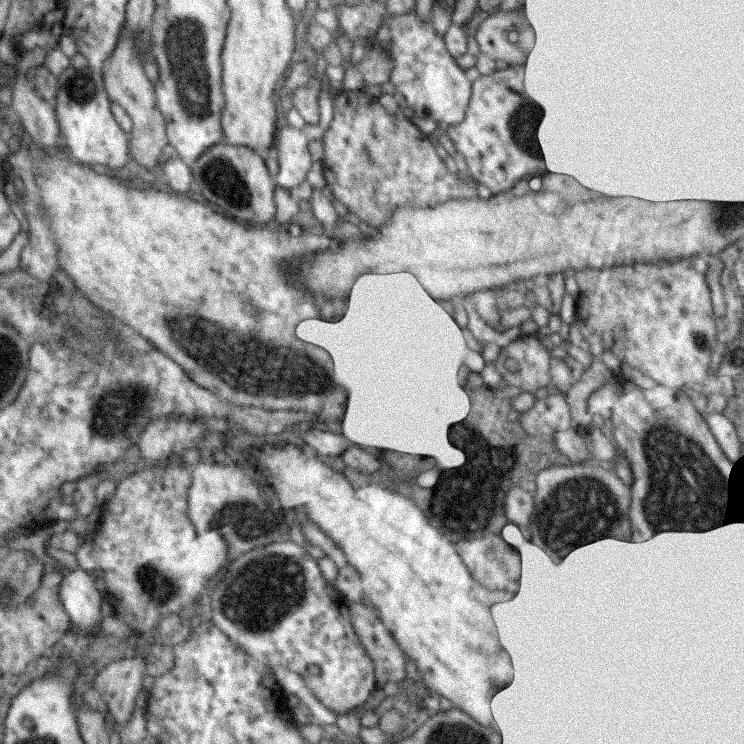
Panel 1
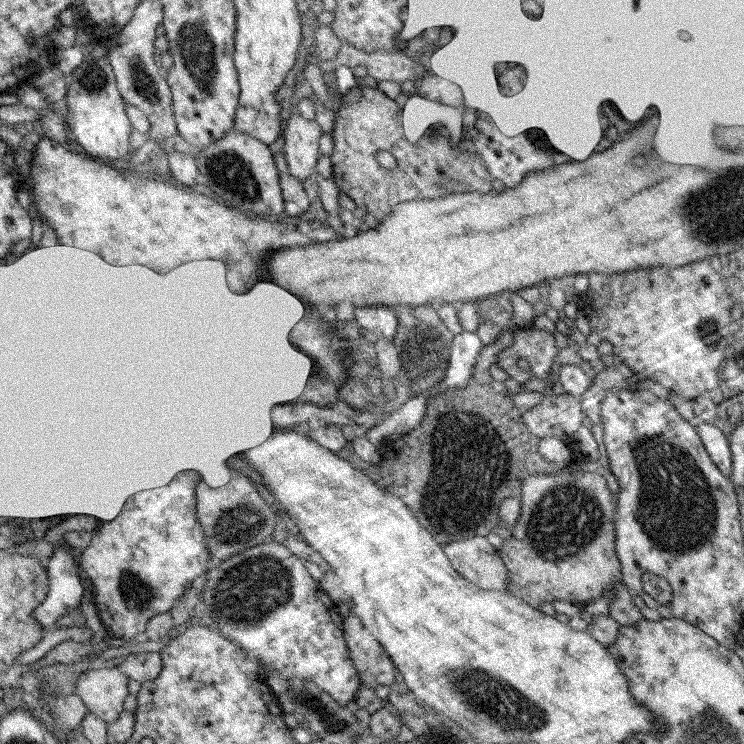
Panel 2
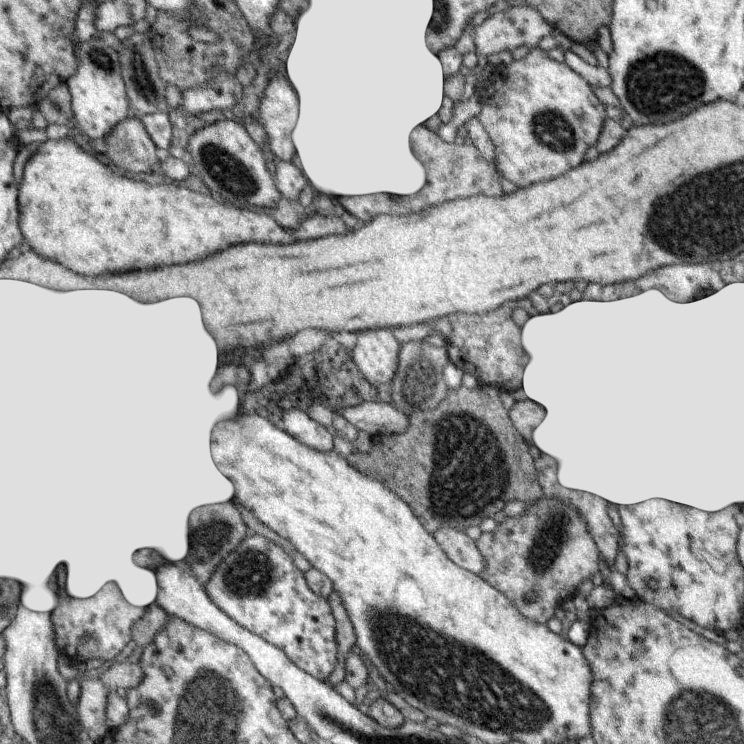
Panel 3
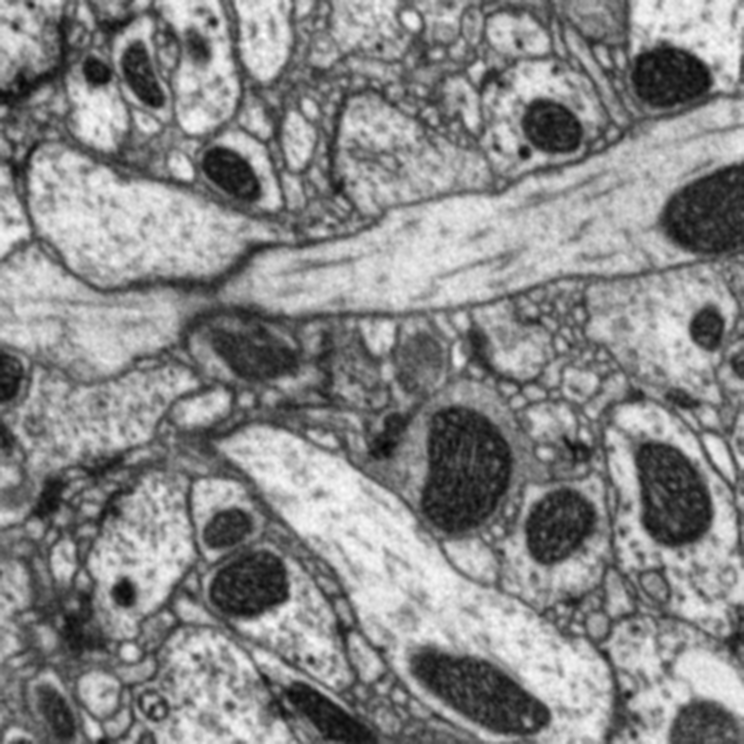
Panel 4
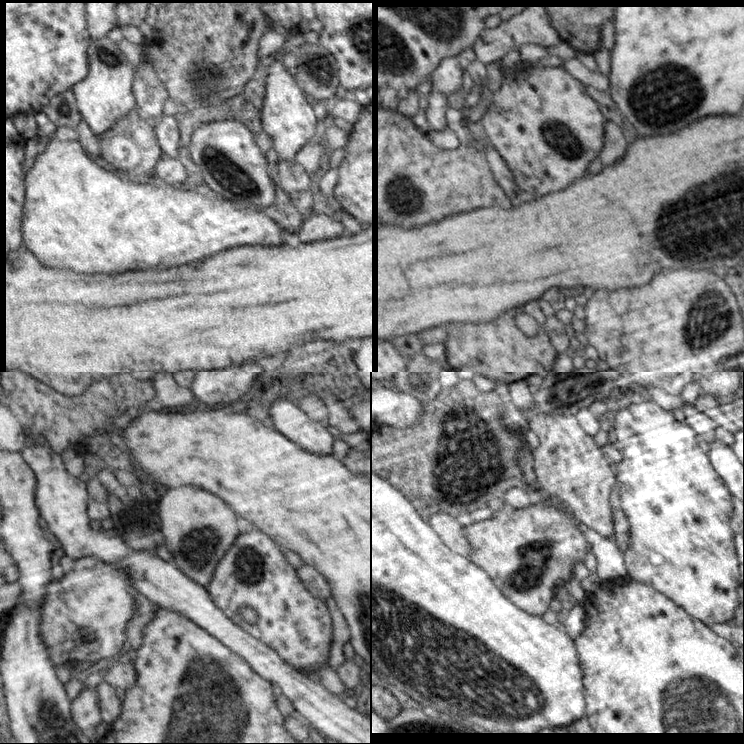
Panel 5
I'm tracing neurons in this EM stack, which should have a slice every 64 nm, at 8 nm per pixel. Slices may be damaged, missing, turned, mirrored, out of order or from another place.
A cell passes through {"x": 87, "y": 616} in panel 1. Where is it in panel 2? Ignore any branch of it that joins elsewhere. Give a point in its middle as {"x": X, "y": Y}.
{"x": 66, "y": 591}

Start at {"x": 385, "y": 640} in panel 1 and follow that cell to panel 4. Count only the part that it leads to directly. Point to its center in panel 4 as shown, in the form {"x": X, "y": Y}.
{"x": 366, "y": 663}

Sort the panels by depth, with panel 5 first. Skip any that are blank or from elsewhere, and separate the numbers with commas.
5, 3, 4, 2, 1

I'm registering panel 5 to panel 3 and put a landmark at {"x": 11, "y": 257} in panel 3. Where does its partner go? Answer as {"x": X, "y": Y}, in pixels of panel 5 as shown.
{"x": 17, "y": 260}

